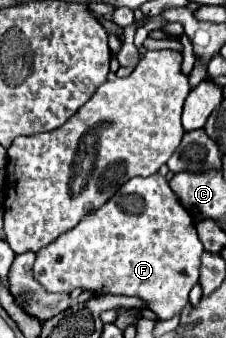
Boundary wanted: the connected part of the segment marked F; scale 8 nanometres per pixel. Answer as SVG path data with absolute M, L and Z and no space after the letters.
M154 173L148 177L132 177L116 195L98 211L86 215L78 227L60 235L50 247L36 253L34 275L52 293L72 293L76 287L98 295L130 295L140 297L158 319L170 319L184 309L192 285L198 283L202 243L190 213L178 203L168 187L168 179Z

